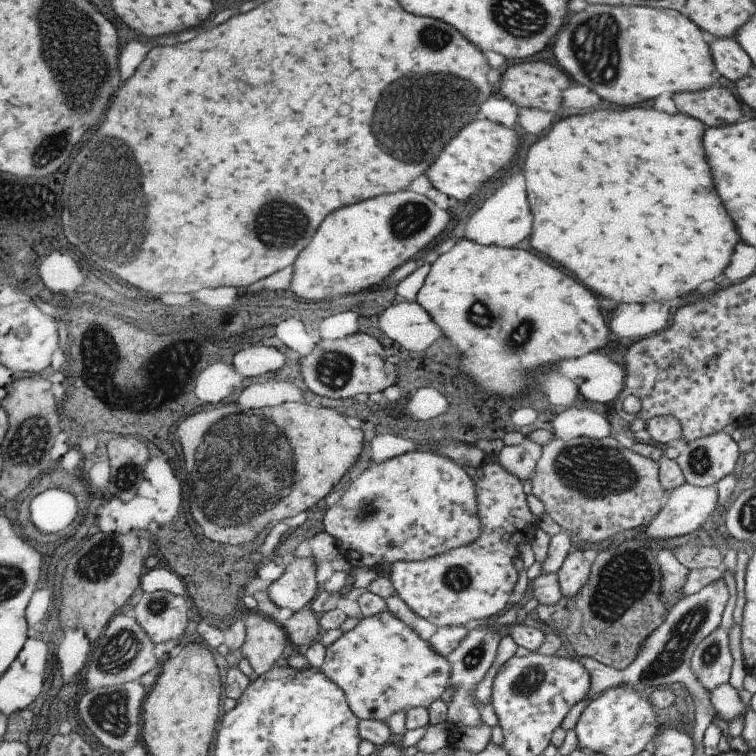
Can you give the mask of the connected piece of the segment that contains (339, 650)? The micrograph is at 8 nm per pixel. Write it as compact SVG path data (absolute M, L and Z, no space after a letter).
M387 610L374 617L364 618L355 628L347 631L334 643L326 646L324 661L320 666L347 694L350 707L360 719L386 721L399 711L408 713L413 707L427 707L443 696L449 686L451 663L437 654L432 643L425 641L399 617Z

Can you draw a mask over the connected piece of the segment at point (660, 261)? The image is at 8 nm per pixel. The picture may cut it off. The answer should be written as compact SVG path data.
M633 106L623 110L595 110L589 112L587 116L573 116L557 122L545 138L541 138L535 146L531 146L525 162L529 200L535 214L535 230L531 236L533 248L553 258L567 270L571 270L575 278L581 278L581 282L589 286L589 290L597 290L597 294L611 298L617 304L619 302L643 304L643 302L659 302L659 300L665 302L687 294L691 290L712 286L713 278L724 274L723 270L729 264L733 246L741 240L735 238L733 222L727 216L711 182L709 166L701 146L701 134L705 128L702 122L679 112L669 116L664 112L657 112L653 108L643 108L643 106Z

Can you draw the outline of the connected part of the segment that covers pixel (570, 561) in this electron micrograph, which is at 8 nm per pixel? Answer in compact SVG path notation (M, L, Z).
M579 548L573 549L557 573L563 597L572 599L588 582L589 562L583 558Z

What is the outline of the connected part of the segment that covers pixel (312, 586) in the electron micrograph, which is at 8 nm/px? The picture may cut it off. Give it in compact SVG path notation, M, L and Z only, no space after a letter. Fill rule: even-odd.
M311 555L301 558L293 556L283 576L267 588L272 602L293 612L309 608L319 590L317 565L318 562Z

